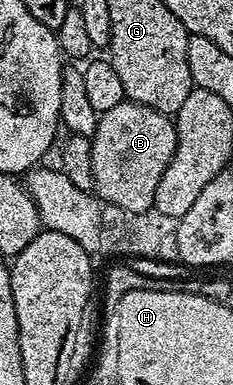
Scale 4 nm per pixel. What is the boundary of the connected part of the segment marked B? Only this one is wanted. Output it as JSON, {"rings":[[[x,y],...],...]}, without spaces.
{"rings":[[[124,99],[120,106],[101,113],[96,134],[90,137],[92,146],[93,191],[103,205],[119,207],[123,214],[143,214],[154,207],[153,198],[161,175],[176,152],[175,121],[163,112]]]}

